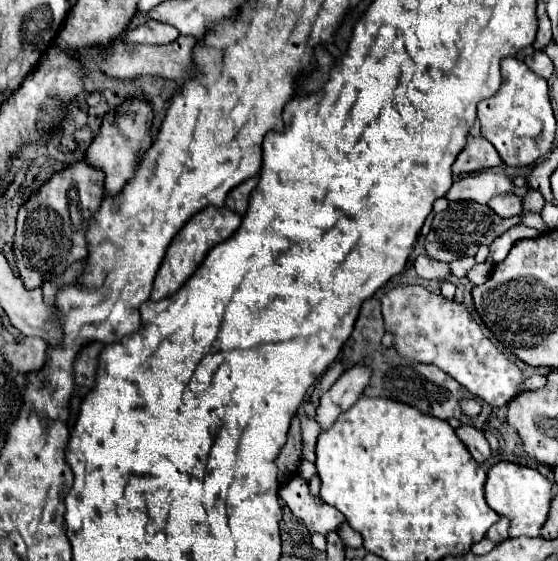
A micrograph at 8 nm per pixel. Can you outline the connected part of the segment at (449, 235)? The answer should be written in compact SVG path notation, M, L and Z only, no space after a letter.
M456 201L456 203L450 203L446 211L434 215L432 229L430 229L428 237L426 237L426 253L432 259L446 261L446 263L454 261L454 259L460 259L464 255L476 255L480 245L490 245L496 237L506 233L510 227L518 225L520 217L522 215L500 219L500 217L492 215L492 211L488 211L486 205L480 205L476 201Z

